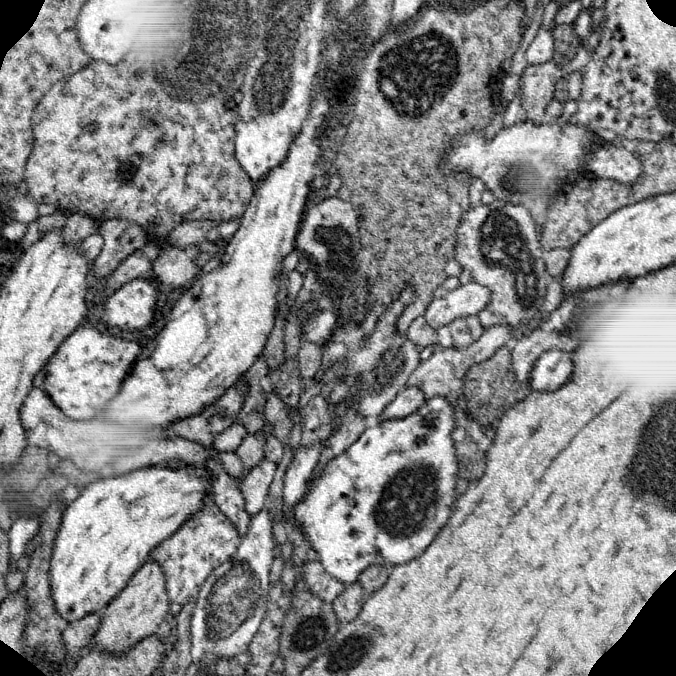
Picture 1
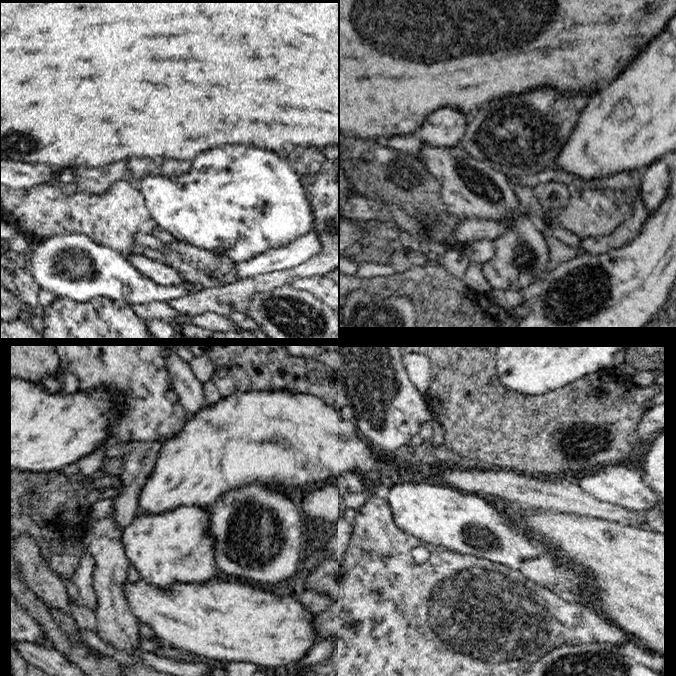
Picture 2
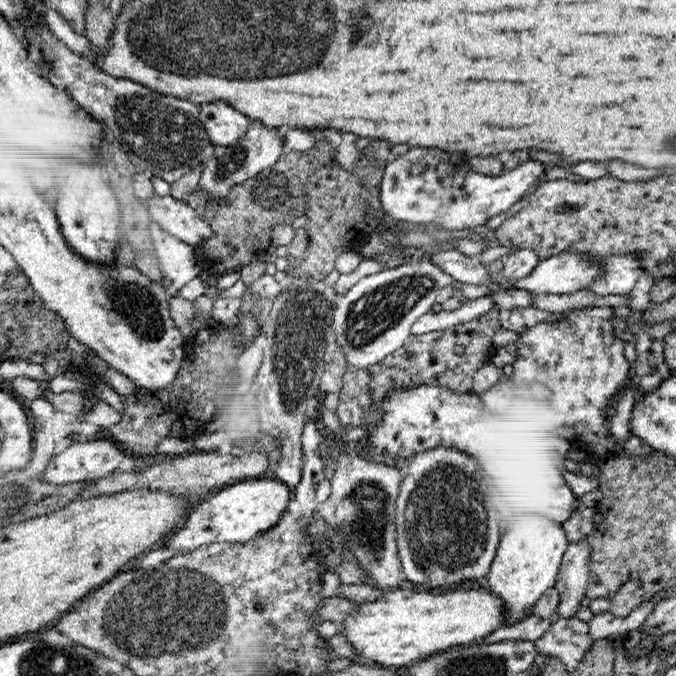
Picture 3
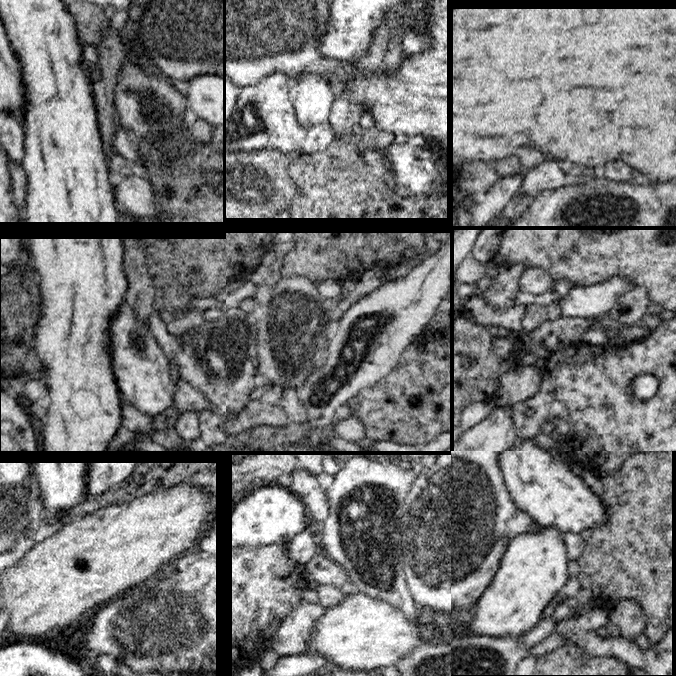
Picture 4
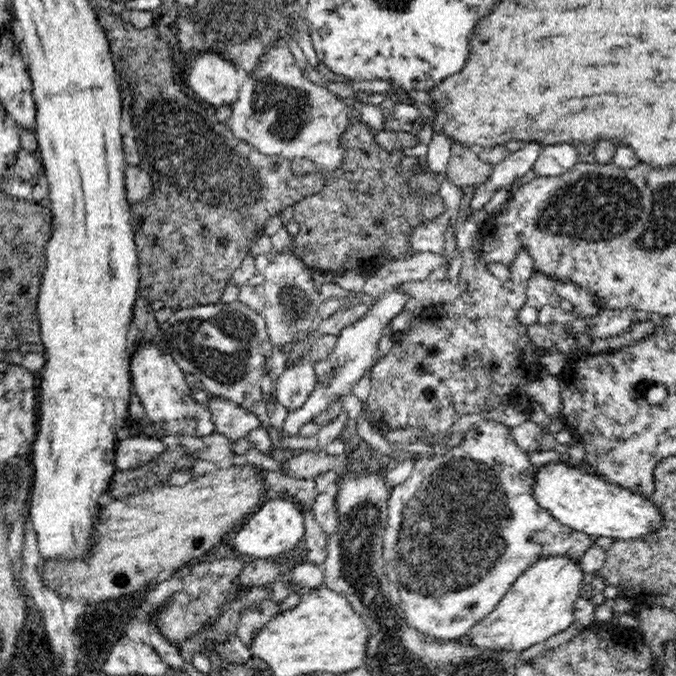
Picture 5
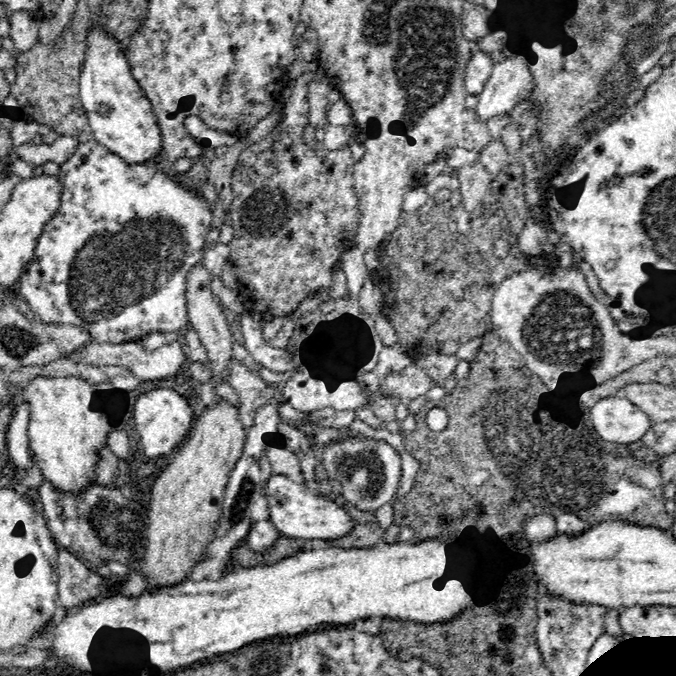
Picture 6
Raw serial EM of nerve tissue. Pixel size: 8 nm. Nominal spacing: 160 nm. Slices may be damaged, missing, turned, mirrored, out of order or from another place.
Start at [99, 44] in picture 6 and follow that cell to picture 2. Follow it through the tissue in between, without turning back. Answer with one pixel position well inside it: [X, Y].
[292, 437]

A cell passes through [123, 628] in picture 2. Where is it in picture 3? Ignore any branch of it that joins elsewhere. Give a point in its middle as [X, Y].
[572, 578]

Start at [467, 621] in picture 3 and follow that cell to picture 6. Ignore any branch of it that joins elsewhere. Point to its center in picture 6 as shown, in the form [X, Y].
[68, 425]

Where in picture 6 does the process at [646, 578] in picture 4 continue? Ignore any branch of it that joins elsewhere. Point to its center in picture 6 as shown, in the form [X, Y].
[46, 91]

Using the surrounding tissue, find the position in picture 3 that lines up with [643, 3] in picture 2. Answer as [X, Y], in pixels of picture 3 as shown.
[38, 23]

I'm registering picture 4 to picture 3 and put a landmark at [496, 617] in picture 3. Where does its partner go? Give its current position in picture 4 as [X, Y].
[493, 613]

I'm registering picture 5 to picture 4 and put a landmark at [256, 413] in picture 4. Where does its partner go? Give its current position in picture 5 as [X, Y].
[268, 412]

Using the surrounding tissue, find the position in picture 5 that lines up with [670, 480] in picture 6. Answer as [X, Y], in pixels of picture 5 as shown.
[146, 26]

